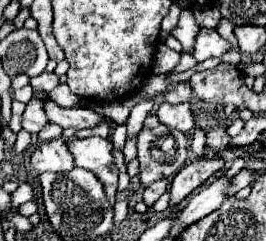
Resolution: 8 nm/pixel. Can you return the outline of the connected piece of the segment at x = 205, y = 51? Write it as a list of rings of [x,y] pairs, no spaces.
[[[202,28],[200,34],[198,34],[198,38],[196,38],[192,56],[194,56],[198,62],[204,62],[204,60],[208,60],[208,58],[226,54],[230,48],[232,48],[232,44],[230,44],[228,40],[224,40],[216,30]]]

